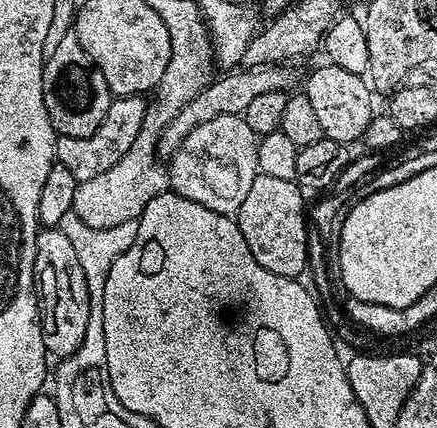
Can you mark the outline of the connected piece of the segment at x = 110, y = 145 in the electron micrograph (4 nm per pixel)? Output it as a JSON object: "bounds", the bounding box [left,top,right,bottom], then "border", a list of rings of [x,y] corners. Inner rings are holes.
{"bounds":[53,95,147,185],"border":[[[137,95],[115,98],[110,104],[101,129],[96,134],[89,137],[58,135],[55,138],[53,158],[60,165],[64,165],[68,173],[72,173],[72,177],[78,184],[85,185],[89,179],[96,177],[104,169],[120,161],[120,157],[130,152],[132,141],[135,140],[136,133],[140,131],[146,104],[147,102]]]}

